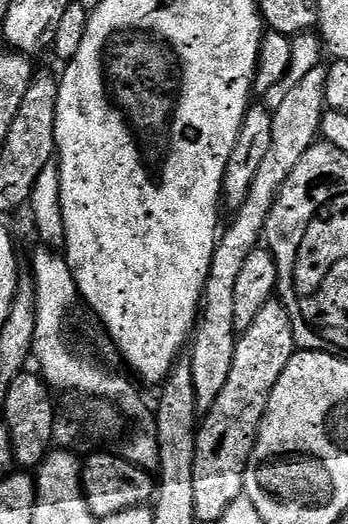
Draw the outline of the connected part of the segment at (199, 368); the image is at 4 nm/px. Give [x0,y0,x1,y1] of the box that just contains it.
[189,64,329,412]

